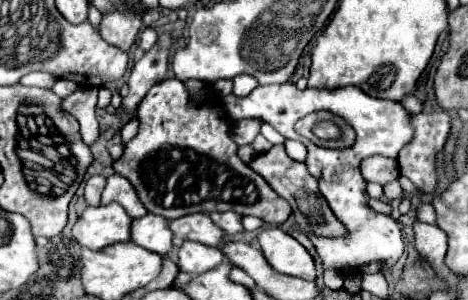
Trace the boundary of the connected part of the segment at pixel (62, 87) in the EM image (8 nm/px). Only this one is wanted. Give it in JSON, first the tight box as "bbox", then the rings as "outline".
{"bbox":[53,79,79,97],"outline":[[[59,79],[55,85],[53,85],[53,91],[59,95],[59,97],[67,97],[71,91],[75,91],[79,85],[73,83],[73,81],[67,81],[67,79]]]}

